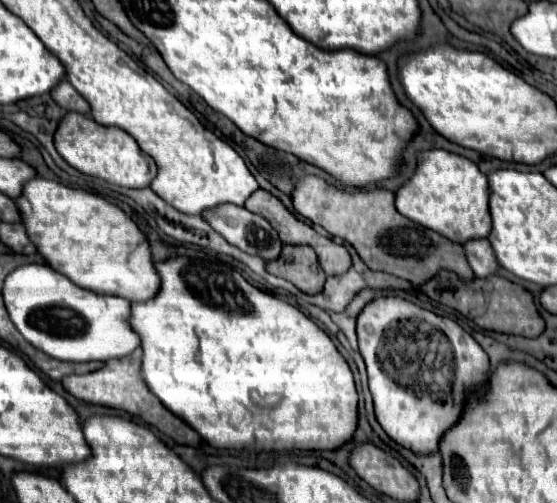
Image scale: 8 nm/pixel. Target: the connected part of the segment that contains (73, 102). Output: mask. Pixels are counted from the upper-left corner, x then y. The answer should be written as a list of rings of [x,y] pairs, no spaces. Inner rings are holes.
[[[62,79],[54,89],[52,89],[52,99],[66,111],[78,111],[84,115],[90,115],[90,105],[86,103],[86,99],[66,81]]]

